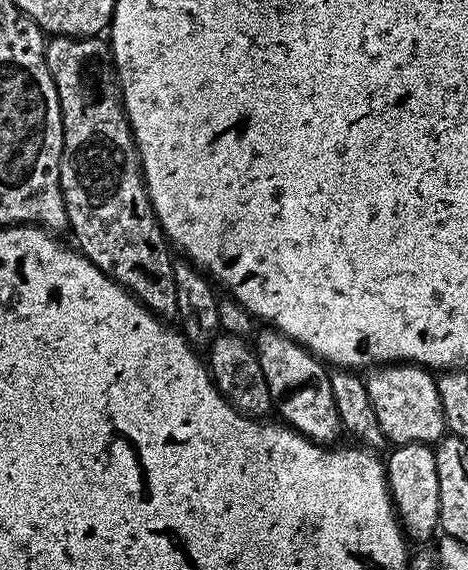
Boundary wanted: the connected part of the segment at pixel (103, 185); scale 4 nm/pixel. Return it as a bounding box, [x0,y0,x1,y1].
[45,36,179,318]

